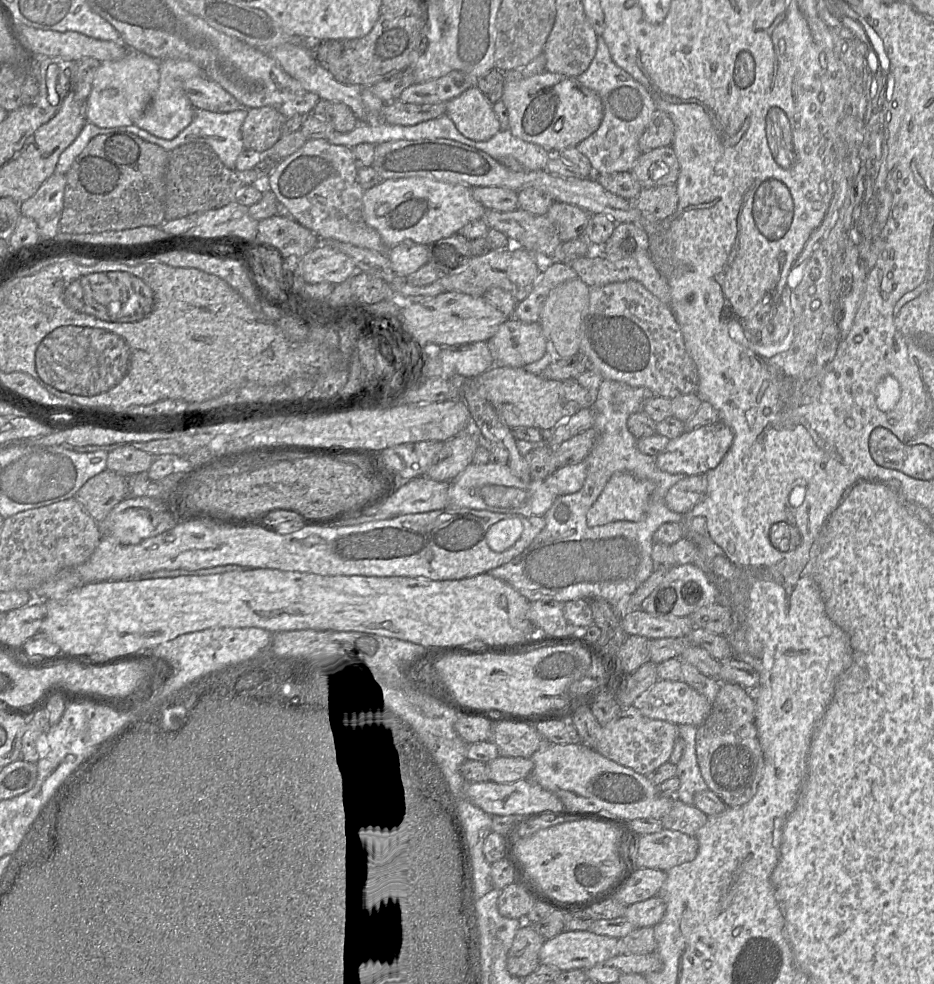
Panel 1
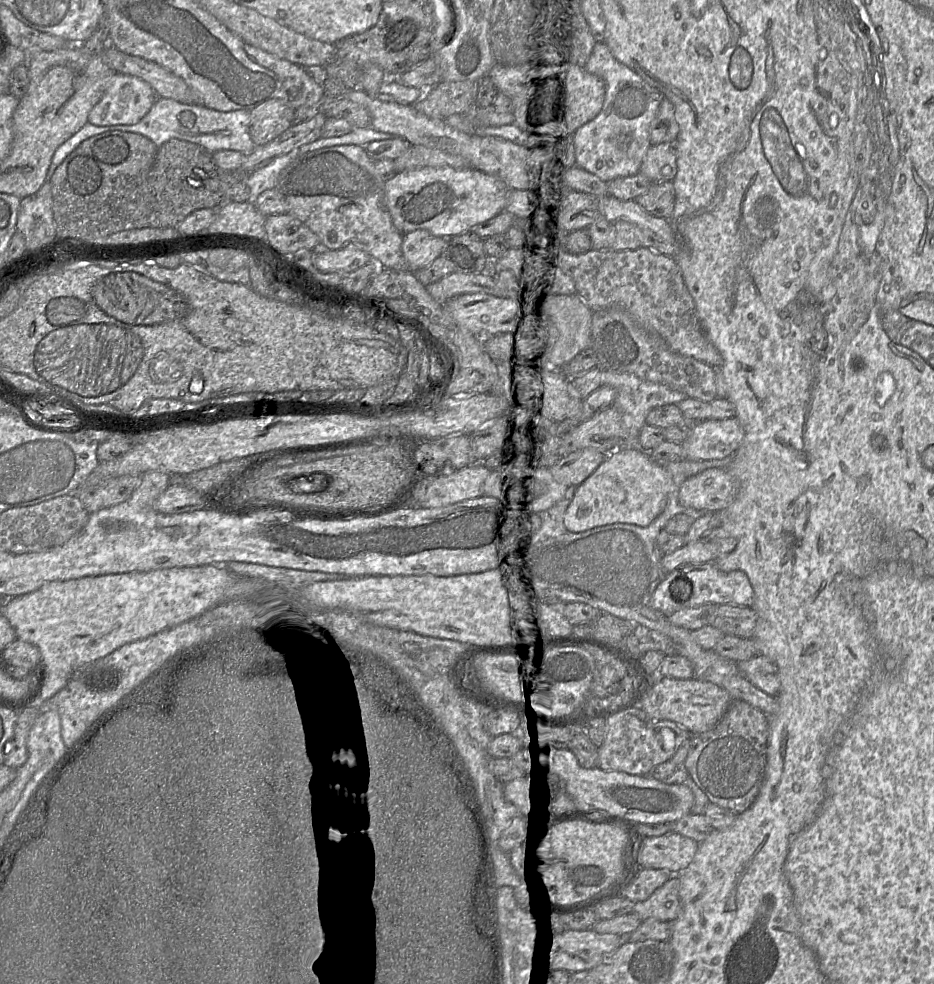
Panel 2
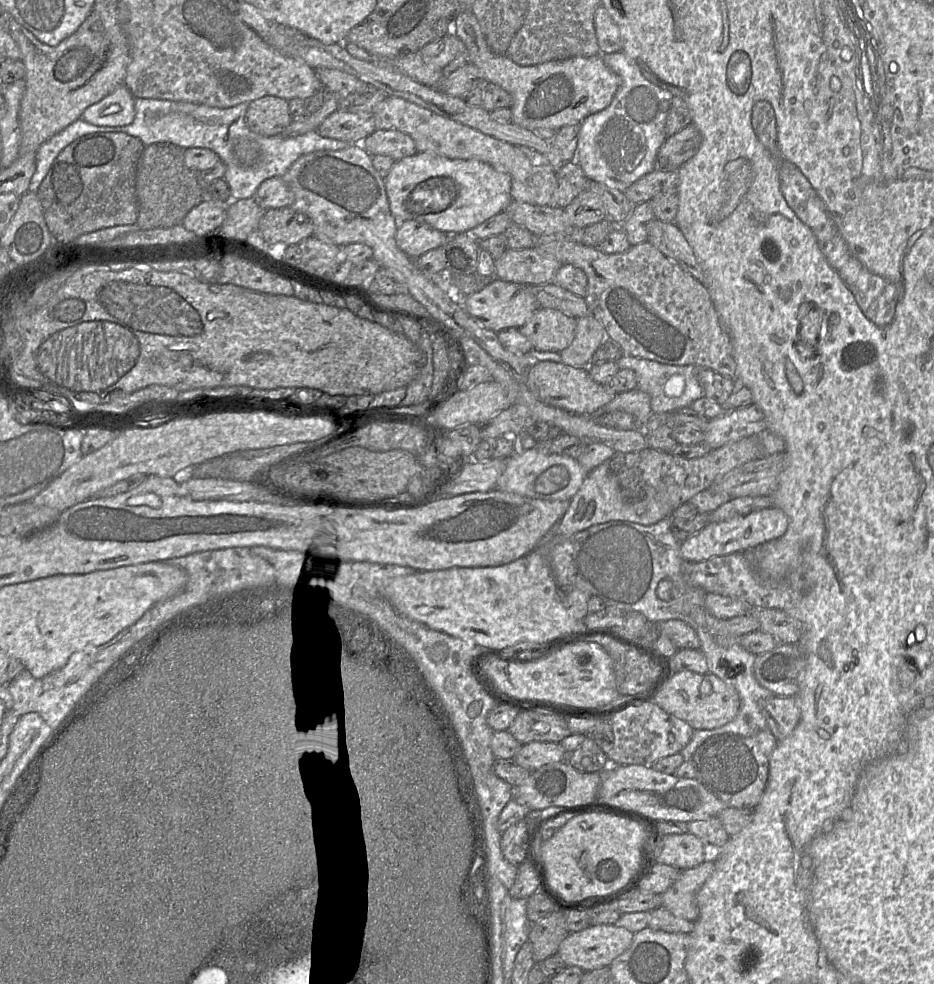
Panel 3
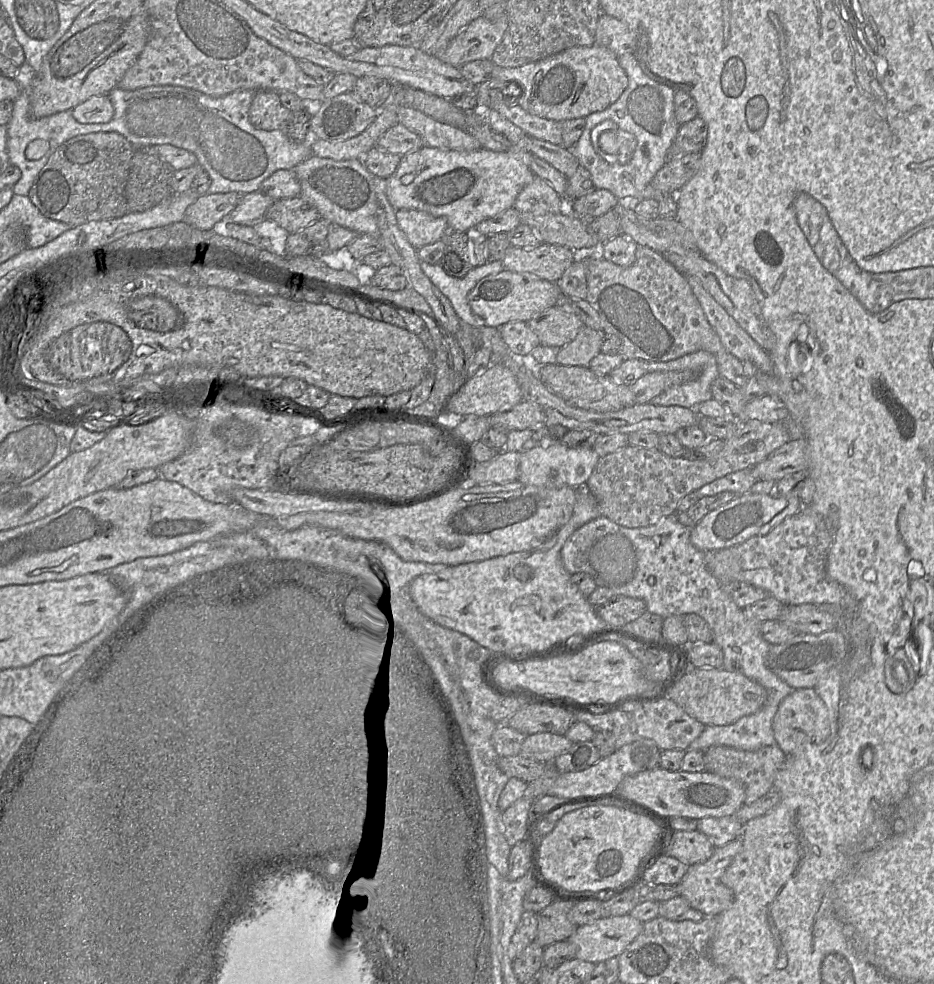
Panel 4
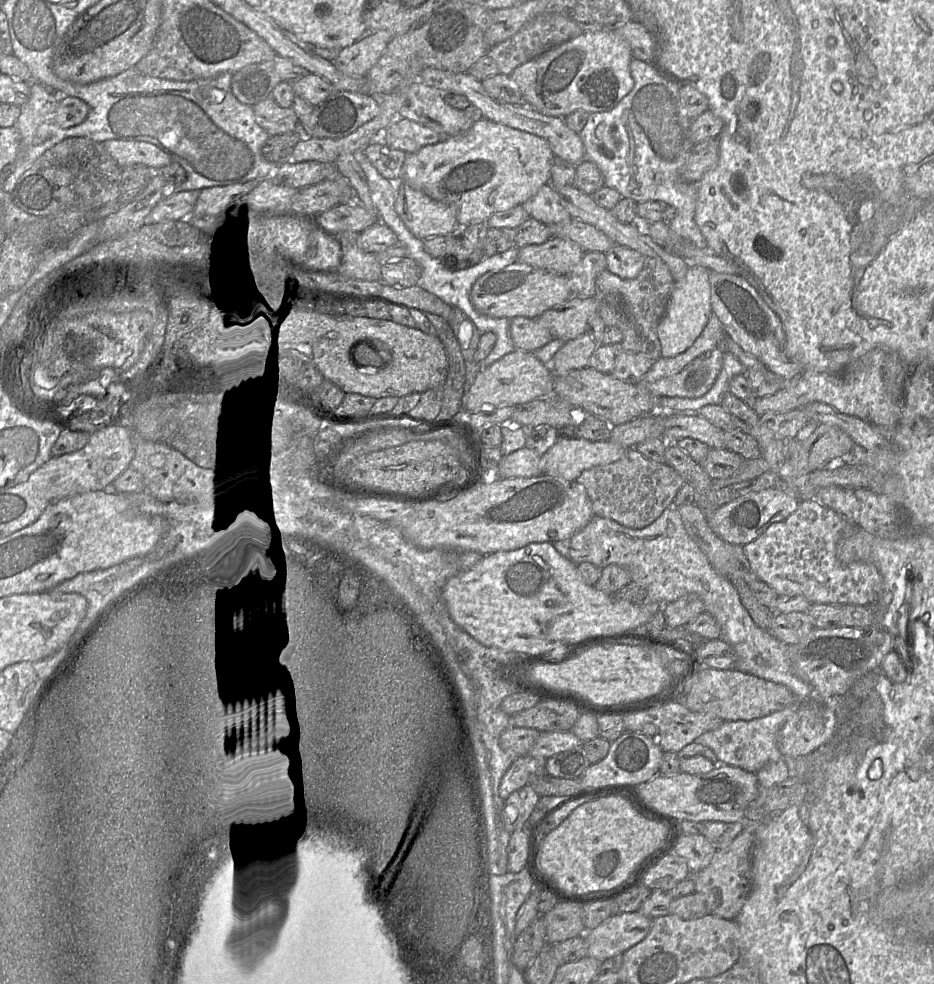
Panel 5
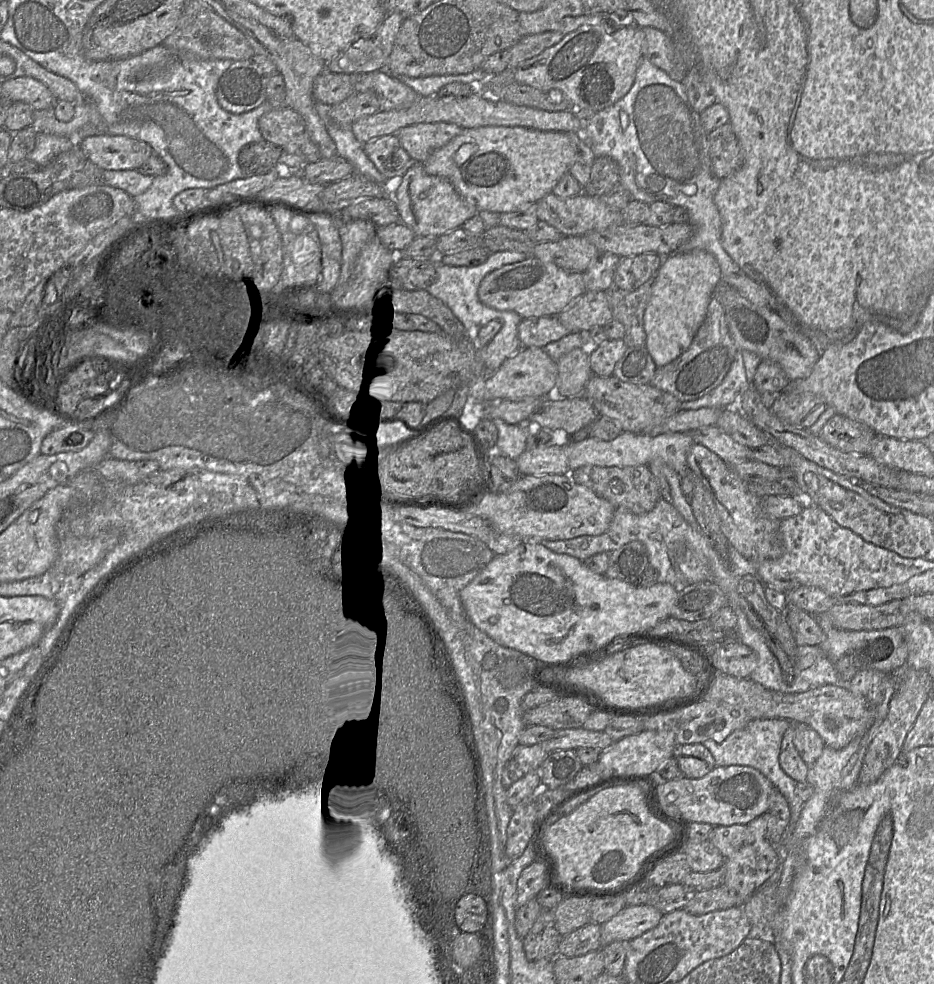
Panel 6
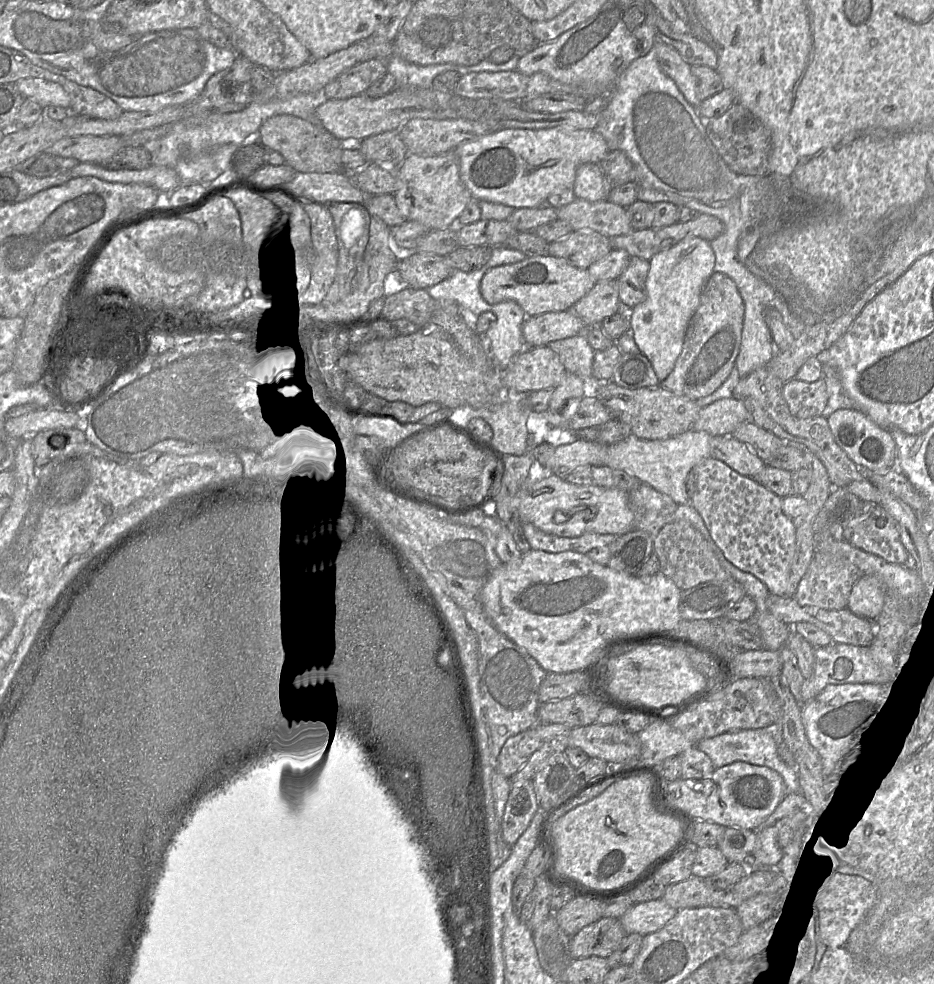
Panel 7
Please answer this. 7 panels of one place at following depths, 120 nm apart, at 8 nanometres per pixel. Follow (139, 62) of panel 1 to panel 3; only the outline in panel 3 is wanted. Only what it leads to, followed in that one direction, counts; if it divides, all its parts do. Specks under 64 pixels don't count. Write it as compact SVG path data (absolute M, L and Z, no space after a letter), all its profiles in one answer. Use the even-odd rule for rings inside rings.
M119 85L106 97L87 107L81 119L96 126L126 126L135 117L134 97L124 85Z

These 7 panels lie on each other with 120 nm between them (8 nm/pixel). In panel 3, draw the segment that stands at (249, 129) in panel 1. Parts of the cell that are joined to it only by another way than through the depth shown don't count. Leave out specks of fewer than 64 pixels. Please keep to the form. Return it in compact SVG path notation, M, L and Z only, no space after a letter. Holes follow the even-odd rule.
M263 96L248 102L245 122L248 128L262 136L281 134L292 122L288 100Z

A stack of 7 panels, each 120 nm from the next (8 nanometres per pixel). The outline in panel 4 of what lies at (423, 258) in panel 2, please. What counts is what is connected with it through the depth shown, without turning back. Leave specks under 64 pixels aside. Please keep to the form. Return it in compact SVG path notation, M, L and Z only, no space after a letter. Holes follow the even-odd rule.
M396 209L396 219L410 244L418 249L444 239L449 231L447 220L415 209Z

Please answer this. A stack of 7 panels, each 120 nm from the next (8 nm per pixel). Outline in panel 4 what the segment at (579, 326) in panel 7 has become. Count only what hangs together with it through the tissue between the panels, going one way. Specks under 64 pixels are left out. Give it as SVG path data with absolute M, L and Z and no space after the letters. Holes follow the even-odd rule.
M525 321L505 323L499 327L499 331L509 352L517 357L529 359L531 352L541 345L538 336Z

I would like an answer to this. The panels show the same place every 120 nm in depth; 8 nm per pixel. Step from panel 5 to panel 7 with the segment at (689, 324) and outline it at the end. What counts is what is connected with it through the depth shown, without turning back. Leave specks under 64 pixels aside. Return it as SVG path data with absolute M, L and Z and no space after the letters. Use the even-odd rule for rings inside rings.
M686 237L671 248L655 254L649 263L646 297L628 310L629 331L661 382L671 373L682 351L685 334L699 307L703 287L714 273L715 254L709 241Z

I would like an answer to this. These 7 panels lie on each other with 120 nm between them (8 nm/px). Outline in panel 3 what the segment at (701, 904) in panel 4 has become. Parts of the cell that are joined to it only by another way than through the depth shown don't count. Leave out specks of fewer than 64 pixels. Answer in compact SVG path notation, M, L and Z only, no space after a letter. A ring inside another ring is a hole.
M713 856L697 867L680 872L672 886L662 894L661 906L674 916L696 921L699 916L696 896L715 868Z

